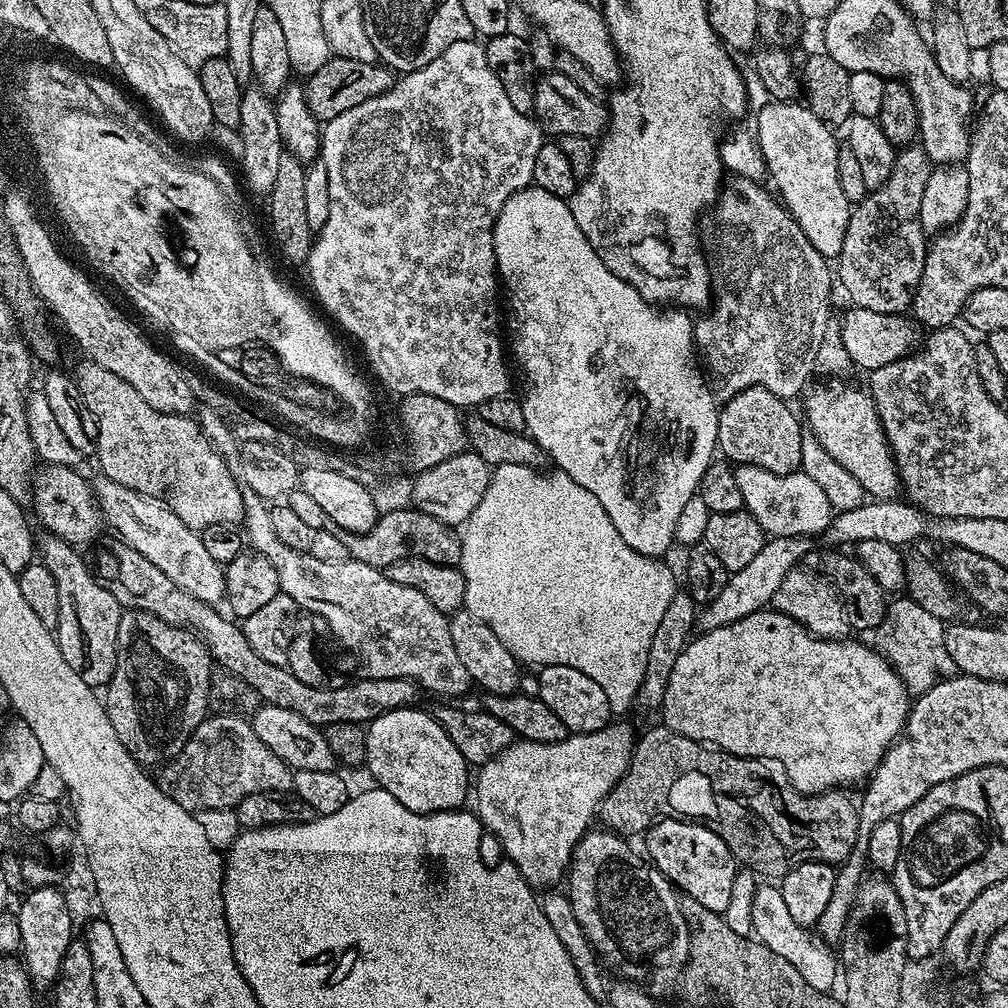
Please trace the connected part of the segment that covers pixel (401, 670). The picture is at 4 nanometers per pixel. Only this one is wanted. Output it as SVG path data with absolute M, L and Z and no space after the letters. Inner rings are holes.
M243 489L244 518L242 532L250 545L251 551L260 552L270 558L270 566L278 570L280 590L285 592L301 609L315 609L319 600L328 600L328 604L340 604L342 614L352 612L353 625L358 626L358 635L364 639L364 652L368 652L368 662L372 663L372 672L376 678L406 678L416 681L421 689L437 692L440 698L460 696L470 688L468 671L458 658L458 650L454 650L454 638L450 638L449 617L426 598L426 594L418 594L418 590L410 590L410 586L402 586L402 582L394 582L387 571L370 566L366 562L358 562L351 558L338 562L322 562L322 558L314 558L299 548L286 546L278 534L274 534L274 525L270 522L269 505L254 490Z

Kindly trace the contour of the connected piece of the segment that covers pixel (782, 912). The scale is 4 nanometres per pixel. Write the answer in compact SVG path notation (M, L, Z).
M762 884L757 887L754 902L752 902L752 931L755 939L772 950L774 954L786 958L814 989L829 993L835 982L837 985L840 966L833 947L821 937L816 936L813 939L809 936L811 933L807 929L794 922L777 885Z

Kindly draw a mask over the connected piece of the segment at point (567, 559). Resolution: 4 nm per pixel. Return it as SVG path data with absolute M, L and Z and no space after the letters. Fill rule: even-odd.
M497 464L492 468L492 477L488 480L486 490L460 532L462 554L458 567L466 582L464 608L474 614L474 618L486 622L486 626L490 626L490 630L498 634L502 646L506 646L506 650L510 650L517 661L525 665L538 664L537 666L561 664L580 670L587 677L594 678L598 686L602 686L602 694L606 694L606 702L613 713L624 712L632 703L637 703L640 684L647 672L650 642L654 642L654 630L658 630L658 622L662 622L666 606L670 606L670 598L674 598L678 591L676 576L663 564L663 559L644 556L628 545L622 534L614 528L614 522L610 520L610 514L606 512L602 502L598 502L598 498L594 498L590 490L582 490L582 486L574 482L574 478L562 471L539 472L540 470L530 464Z

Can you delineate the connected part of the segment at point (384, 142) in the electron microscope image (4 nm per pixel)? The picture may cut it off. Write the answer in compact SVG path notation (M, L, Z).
M475 39L446 46L446 50L442 50L434 62L416 68L413 72L403 73L385 93L362 102L362 106L346 110L346 114L338 114L338 118L323 125L319 159L324 161L330 186L330 214L315 233L312 248L308 251L306 269L308 268L312 288L316 291L321 306L364 347L364 352L372 363L373 374L390 391L400 392L401 397L415 392L434 394L434 398L442 398L461 410L475 409L486 402L486 398L509 395L508 368L504 365L506 344L505 341L504 344L500 341L502 304L501 301L500 304L496 301L498 277L492 231L505 202L518 190L532 184L534 157L538 155L541 143L540 125L532 116L523 116L514 110L506 90L502 90L502 82L498 82L494 70L490 70L490 62L486 62L484 44Z

